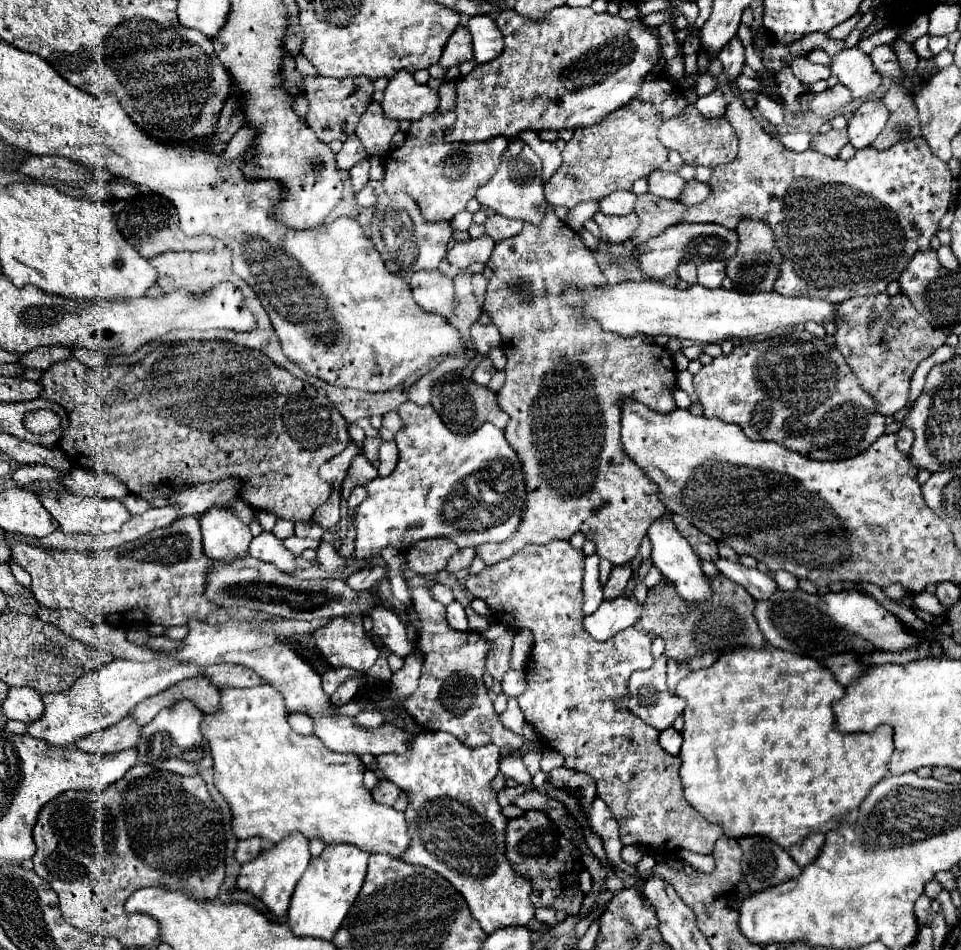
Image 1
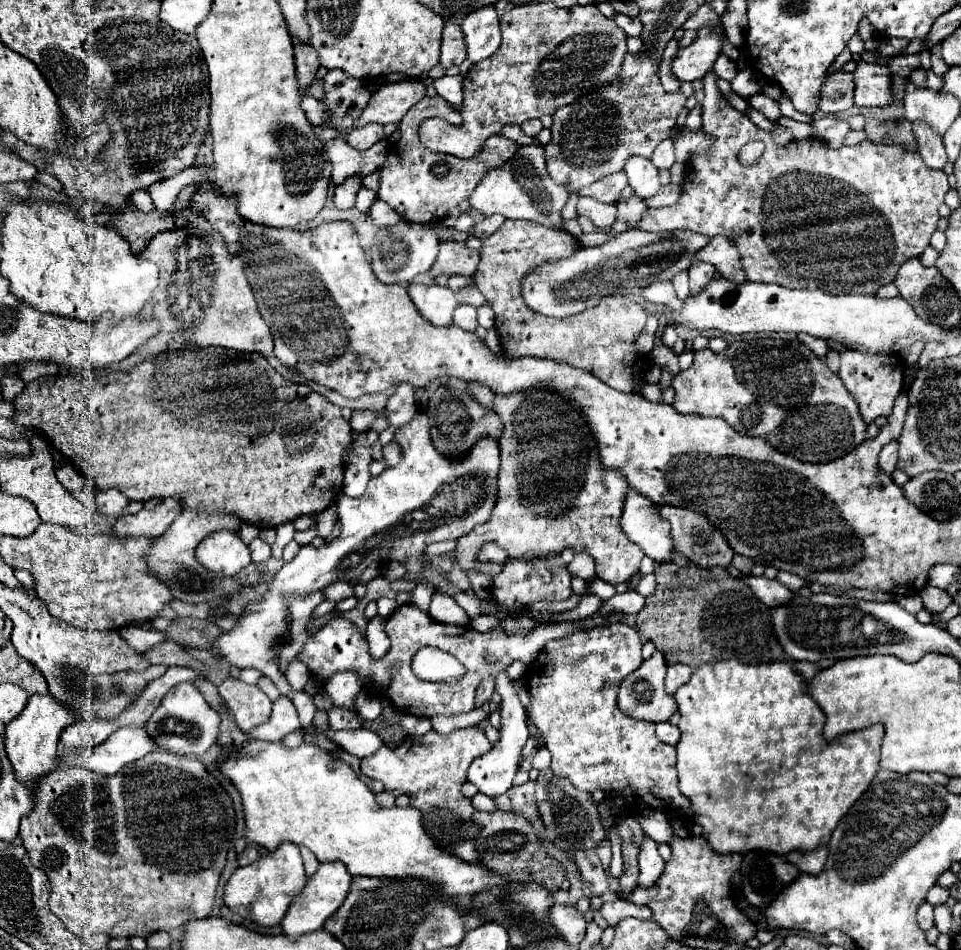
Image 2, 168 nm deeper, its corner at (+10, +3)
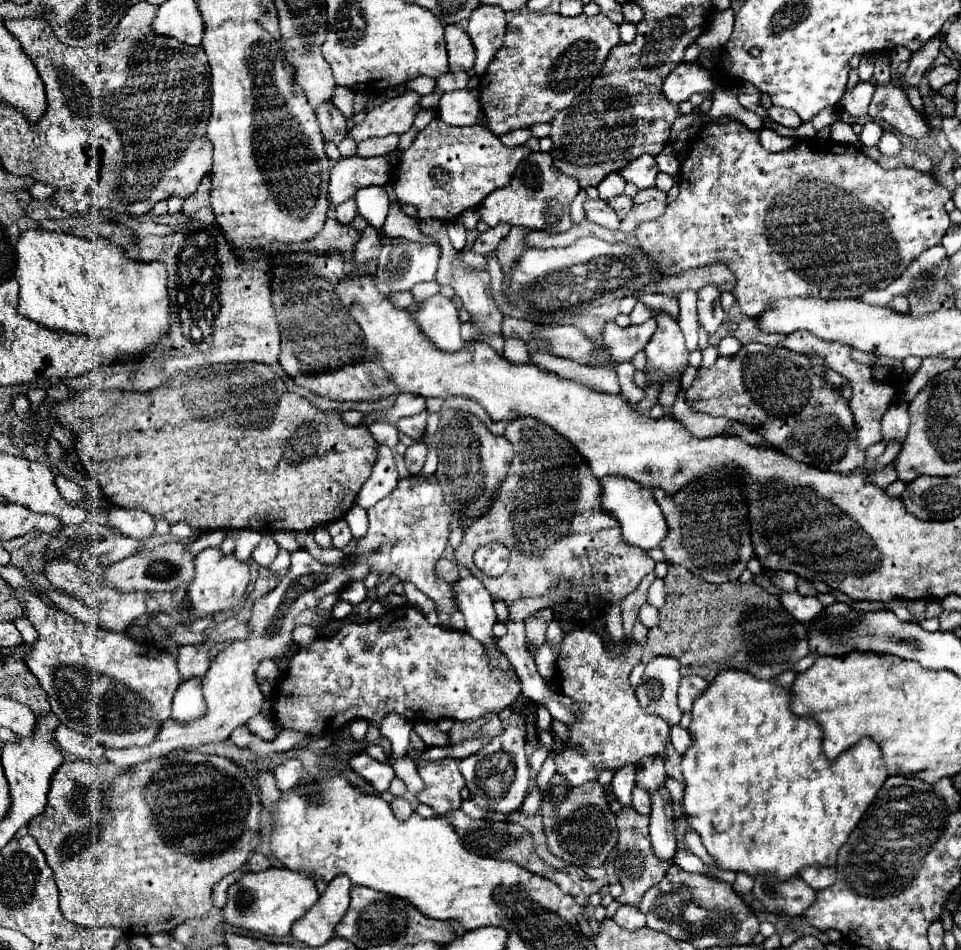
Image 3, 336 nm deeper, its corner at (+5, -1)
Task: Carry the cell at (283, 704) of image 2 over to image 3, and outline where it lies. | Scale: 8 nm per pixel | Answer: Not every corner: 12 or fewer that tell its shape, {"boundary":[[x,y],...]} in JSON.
{"boundary":[[200,679],[180,683],[170,719],[190,723],[206,713]]}

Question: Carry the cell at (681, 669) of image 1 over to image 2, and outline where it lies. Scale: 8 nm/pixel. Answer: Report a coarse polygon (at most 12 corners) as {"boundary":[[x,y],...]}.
{"boundary":[[681,663],[669,665],[665,687],[669,695],[689,681],[693,669]]}

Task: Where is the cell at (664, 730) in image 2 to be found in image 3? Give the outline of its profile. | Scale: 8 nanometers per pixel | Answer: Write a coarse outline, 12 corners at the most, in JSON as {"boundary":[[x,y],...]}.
{"boundary":[[680,725],[670,729],[670,741],[678,753],[692,745],[690,733]]}

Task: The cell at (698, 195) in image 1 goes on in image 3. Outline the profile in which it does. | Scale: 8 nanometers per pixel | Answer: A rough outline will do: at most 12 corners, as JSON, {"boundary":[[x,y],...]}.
{"boundary":[[658,187],[634,197],[620,231],[630,233],[640,223],[656,219],[668,207]]}

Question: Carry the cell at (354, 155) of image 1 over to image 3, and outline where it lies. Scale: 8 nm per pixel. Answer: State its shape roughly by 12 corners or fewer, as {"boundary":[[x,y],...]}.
{"boundary":[[340,157],[328,195],[340,205],[370,185],[386,185],[392,163],[380,157]]}

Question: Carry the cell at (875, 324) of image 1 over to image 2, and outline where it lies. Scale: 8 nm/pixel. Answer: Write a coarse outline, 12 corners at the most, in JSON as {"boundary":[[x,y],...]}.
{"boundary":[[841,353],[839,377],[869,425],[903,389],[901,357]]}

